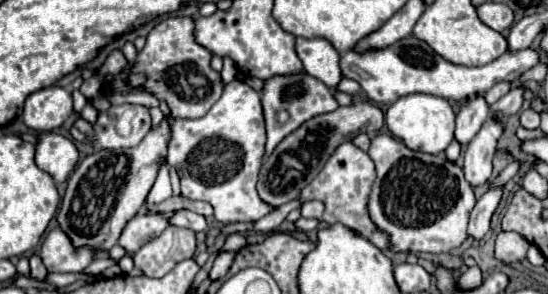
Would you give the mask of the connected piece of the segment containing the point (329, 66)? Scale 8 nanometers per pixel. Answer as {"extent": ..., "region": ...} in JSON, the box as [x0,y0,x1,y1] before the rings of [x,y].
{"extent":[297,38,341,88],"region":[[[297,38],[297,54],[307,74],[315,76],[329,88],[335,88],[341,80],[339,60],[341,54],[325,38]]]}

